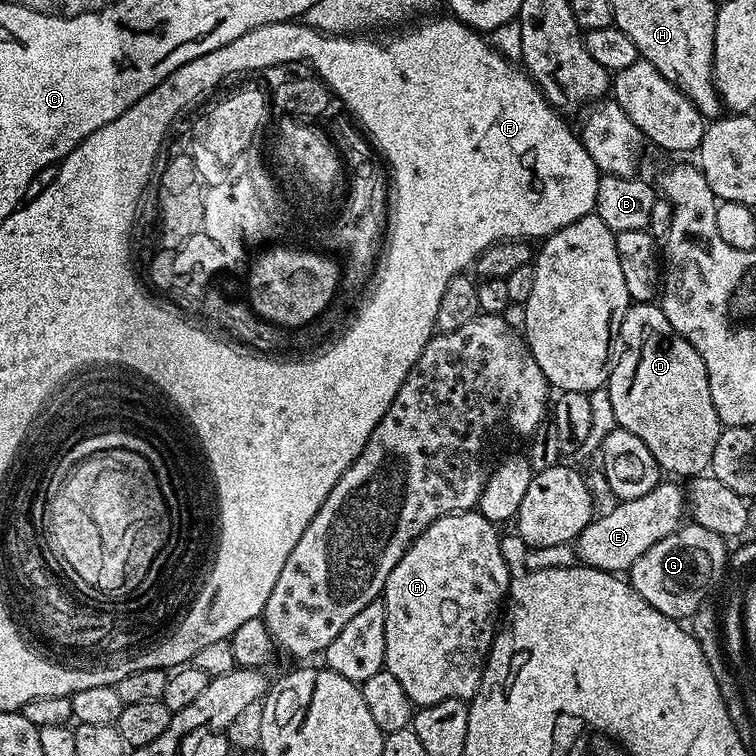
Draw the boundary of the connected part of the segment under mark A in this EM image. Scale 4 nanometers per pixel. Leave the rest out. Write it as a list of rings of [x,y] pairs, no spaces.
[[[478,510],[452,512],[438,518],[414,540],[398,566],[390,570],[390,578],[386,578],[382,593],[386,622],[384,666],[390,674],[394,674],[394,678],[398,678],[402,690],[406,690],[406,698],[410,698],[416,708],[434,706],[434,702],[446,702],[446,698],[468,702],[476,695],[488,652],[492,648],[492,639],[502,620],[510,583],[500,538],[497,525]]]

